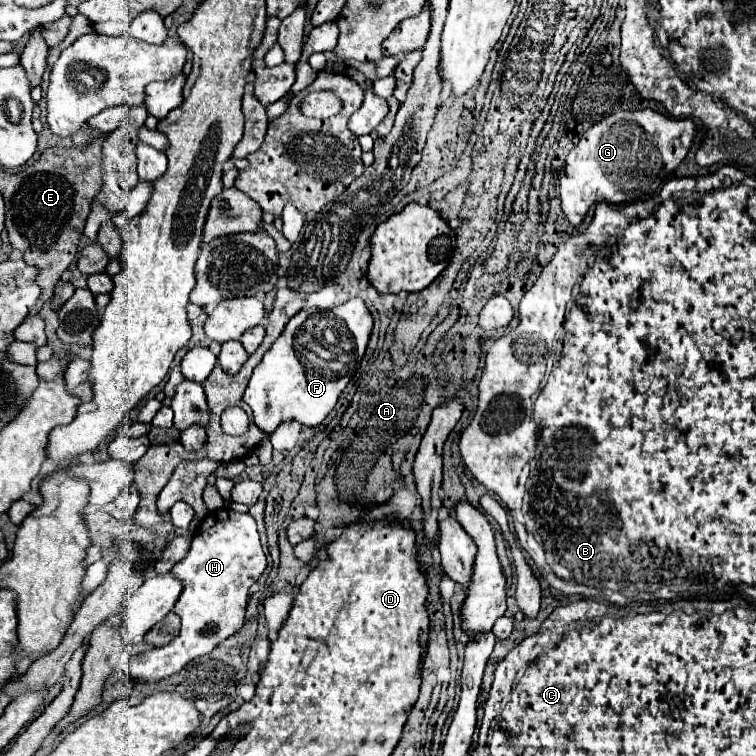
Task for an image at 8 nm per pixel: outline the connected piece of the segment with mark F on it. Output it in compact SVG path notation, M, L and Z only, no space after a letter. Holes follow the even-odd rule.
M352 298L331 311L345 321L350 337L345 337L345 333L339 335L333 319L325 321L325 317L315 317L313 311L299 311L255 367L243 401L251 407L253 421L265 435L271 435L283 421L299 421L305 427L317 427L335 407L341 391L351 379L351 369L357 369L369 341L373 317L360 298ZM313 321L321 323L317 325ZM347 359L349 363L353 359L353 367L347 367Z

